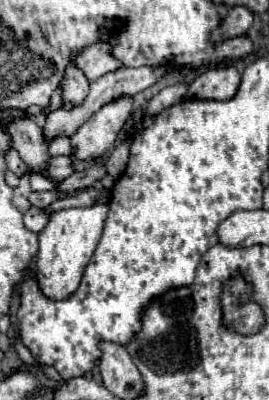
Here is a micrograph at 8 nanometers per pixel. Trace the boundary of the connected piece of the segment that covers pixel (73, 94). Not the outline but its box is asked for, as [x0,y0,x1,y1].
[59,57,89,105]

